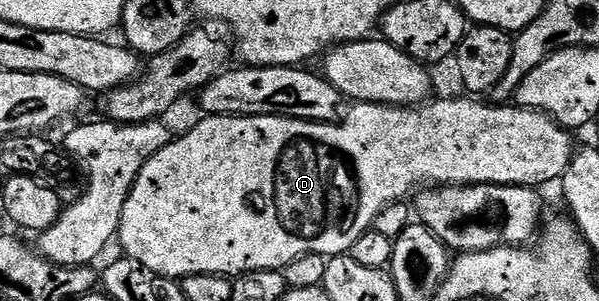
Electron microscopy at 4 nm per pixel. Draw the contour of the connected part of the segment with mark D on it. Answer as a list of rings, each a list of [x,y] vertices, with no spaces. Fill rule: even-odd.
[[[463,96],[467,98],[443,98],[440,102],[436,100],[428,101],[426,104],[420,105],[418,108],[409,106],[388,106],[377,102],[361,102],[356,101],[355,106],[351,111],[348,109],[338,120],[334,122],[306,122],[305,120],[297,120],[296,118],[278,118],[277,116],[261,116],[260,118],[224,118],[222,116],[203,116],[200,117],[200,122],[192,128],[188,134],[183,134],[176,137],[168,146],[161,148],[161,152],[157,152],[153,157],[146,162],[141,168],[141,172],[137,176],[137,180],[133,184],[133,188],[129,192],[129,200],[125,202],[123,215],[121,216],[121,224],[119,225],[119,233],[117,235],[118,245],[123,245],[122,253],[128,258],[137,260],[141,264],[145,264],[145,268],[153,268],[153,272],[157,272],[166,278],[174,278],[182,280],[189,276],[197,276],[198,274],[222,274],[224,276],[238,276],[248,274],[249,272],[257,272],[258,270],[283,270],[289,264],[293,264],[293,260],[297,260],[301,256],[309,256],[310,254],[322,254],[324,256],[343,256],[346,255],[352,248],[353,244],[357,244],[357,240],[361,240],[361,236],[365,236],[368,230],[372,229],[377,220],[377,216],[385,207],[390,206],[392,202],[402,202],[408,196],[414,195],[417,188],[434,188],[436,186],[476,186],[484,182],[485,184],[501,184],[502,186],[530,186],[532,188],[543,188],[546,182],[558,183],[565,171],[569,168],[572,158],[577,153],[577,146],[571,143],[572,135],[564,130],[558,122],[547,117],[546,114],[541,114],[537,110],[528,110],[518,104],[490,104],[486,106],[486,101],[476,100],[471,96]]]

